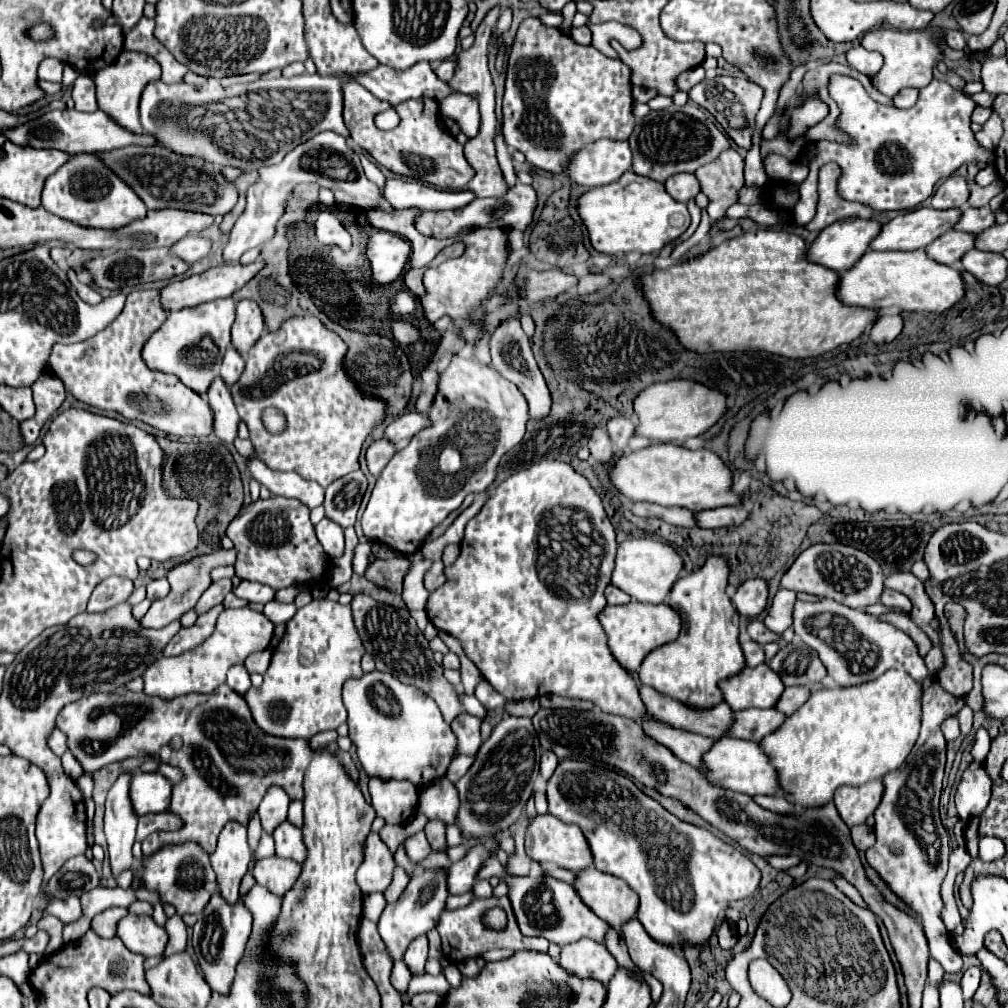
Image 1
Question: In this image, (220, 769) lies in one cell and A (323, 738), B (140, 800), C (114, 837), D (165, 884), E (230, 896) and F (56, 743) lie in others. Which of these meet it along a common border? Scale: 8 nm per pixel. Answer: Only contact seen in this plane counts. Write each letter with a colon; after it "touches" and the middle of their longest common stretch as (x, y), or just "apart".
A: touches (311, 746)
B: touches (163, 810)
C: touches (136, 827)
D: touches (180, 843)
E: touches (223, 828)
F: touches (65, 737)

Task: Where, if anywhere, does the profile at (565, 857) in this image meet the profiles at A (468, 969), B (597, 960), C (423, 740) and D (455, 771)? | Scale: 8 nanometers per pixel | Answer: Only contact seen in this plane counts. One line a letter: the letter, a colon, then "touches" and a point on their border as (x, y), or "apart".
A: apart
B: apart
C: apart
D: apart

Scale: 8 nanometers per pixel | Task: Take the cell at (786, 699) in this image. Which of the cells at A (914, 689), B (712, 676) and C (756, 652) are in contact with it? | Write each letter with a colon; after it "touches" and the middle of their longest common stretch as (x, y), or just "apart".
A: touches (802, 705)
B: apart
C: apart

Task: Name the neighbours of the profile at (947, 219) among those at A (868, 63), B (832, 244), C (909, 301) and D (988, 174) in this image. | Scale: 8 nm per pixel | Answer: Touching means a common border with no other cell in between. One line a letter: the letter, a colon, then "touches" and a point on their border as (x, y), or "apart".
A: apart
B: touches (875, 236)
C: touches (897, 250)
D: apart

